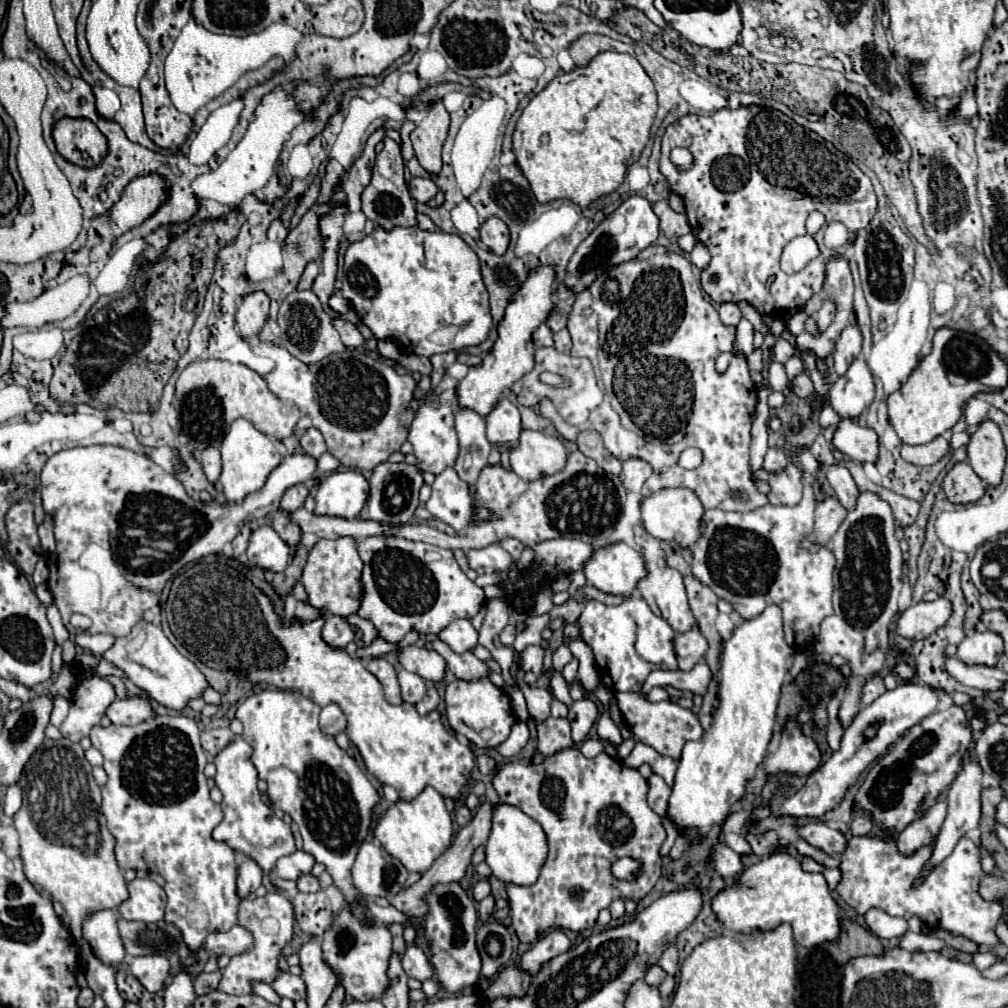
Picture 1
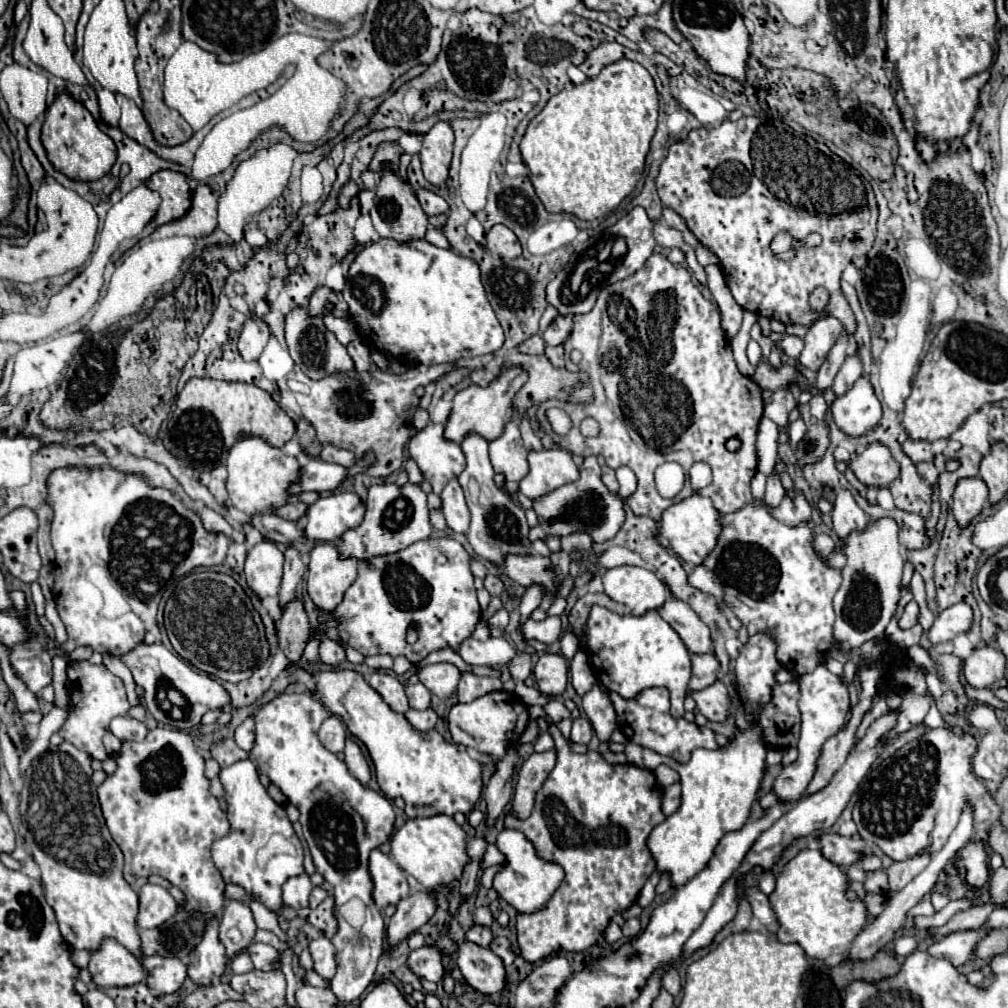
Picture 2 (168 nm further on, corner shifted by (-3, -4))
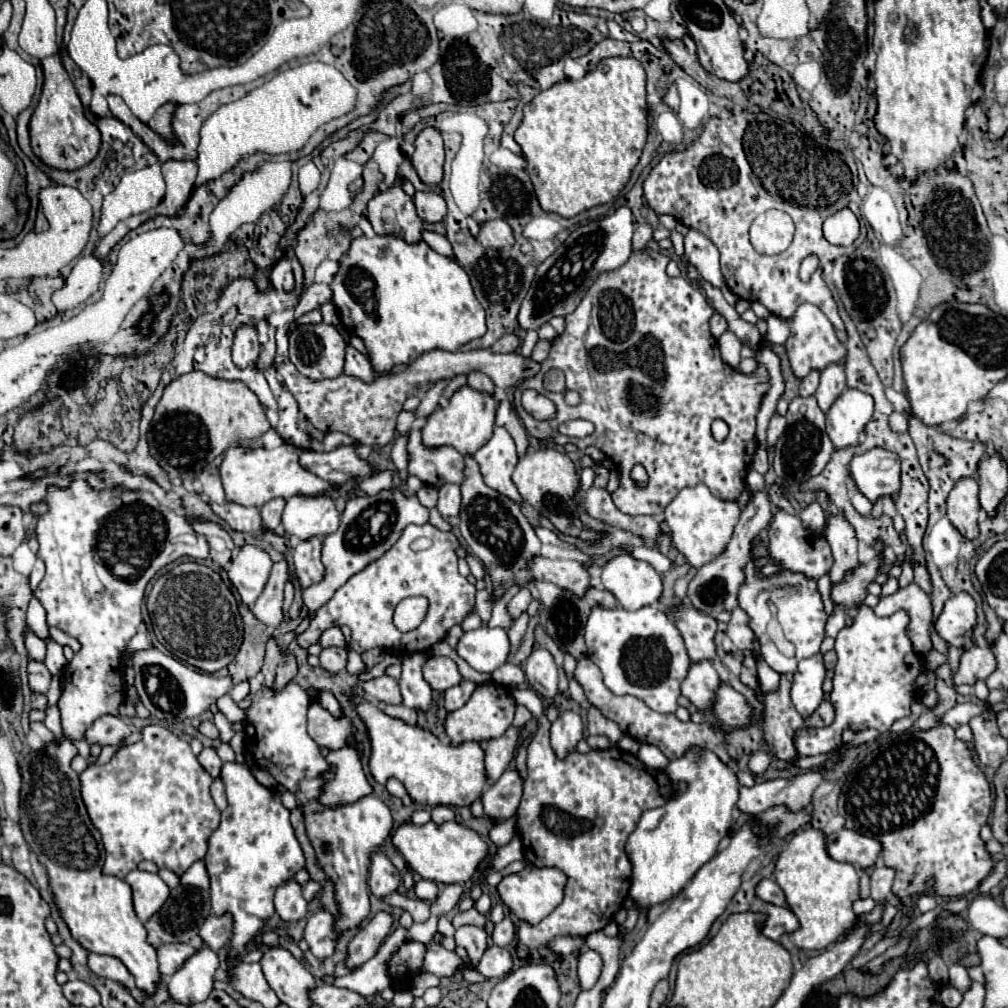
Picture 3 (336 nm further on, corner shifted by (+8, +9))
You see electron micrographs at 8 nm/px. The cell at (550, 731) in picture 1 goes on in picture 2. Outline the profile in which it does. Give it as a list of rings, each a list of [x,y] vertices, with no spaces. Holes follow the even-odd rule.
[[[555,750],[531,754],[523,762],[523,766],[519,770],[517,786],[515,786],[515,796],[511,802],[511,812],[515,814],[515,818],[519,818],[519,820],[529,818],[533,804],[535,804],[535,794],[543,786],[547,774],[553,770],[553,766],[555,766]]]

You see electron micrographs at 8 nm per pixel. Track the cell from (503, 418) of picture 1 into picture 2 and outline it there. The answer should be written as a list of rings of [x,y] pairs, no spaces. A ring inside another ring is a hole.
[[[509,420],[505,424],[505,432],[501,438],[489,442],[489,458],[495,472],[505,476],[503,490],[515,500],[519,482],[523,474],[527,474],[527,448],[523,446],[517,420]]]

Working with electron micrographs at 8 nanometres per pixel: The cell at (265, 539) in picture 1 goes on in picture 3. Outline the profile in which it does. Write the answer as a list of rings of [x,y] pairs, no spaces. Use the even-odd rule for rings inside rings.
[[[244,545],[238,549],[238,555],[232,559],[228,569],[228,577],[238,589],[244,605],[250,607],[258,599],[268,581],[270,569],[272,559],[264,549],[256,545]]]

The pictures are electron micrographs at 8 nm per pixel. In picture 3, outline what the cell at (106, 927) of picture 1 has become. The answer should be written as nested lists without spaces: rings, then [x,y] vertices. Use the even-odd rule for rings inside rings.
[[[88,953],[88,969],[96,973],[98,977],[106,977],[106,979],[120,981],[120,983],[126,983],[130,977],[130,971],[120,959],[98,955],[98,953]]]

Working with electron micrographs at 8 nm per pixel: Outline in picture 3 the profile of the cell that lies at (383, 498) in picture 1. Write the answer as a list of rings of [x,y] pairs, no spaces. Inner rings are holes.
[[[384,489],[378,495],[354,495],[348,499],[346,509],[340,519],[336,533],[322,539],[322,563],[326,567],[324,581],[320,585],[310,585],[302,591],[302,599],[308,611],[316,611],[320,605],[330,601],[334,591],[344,585],[354,573],[364,569],[368,563],[382,557],[402,535],[406,525],[428,523],[428,509],[418,501],[416,495],[404,495],[402,489]]]

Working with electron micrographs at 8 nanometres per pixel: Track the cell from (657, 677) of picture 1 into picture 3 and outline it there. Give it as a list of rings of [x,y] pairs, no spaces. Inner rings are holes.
[[[726,683],[718,685],[710,711],[720,723],[726,723],[726,725],[736,727],[736,729],[746,727],[750,713],[752,713],[746,699]]]

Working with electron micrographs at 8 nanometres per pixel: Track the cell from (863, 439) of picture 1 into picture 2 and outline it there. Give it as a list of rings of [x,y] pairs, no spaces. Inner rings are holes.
[[[873,442],[865,448],[863,454],[855,456],[851,470],[865,486],[889,488],[889,484],[899,476],[901,466],[883,444]]]

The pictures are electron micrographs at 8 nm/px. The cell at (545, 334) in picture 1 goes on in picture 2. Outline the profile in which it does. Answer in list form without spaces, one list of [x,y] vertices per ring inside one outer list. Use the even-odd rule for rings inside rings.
[[[537,334],[537,336],[531,336],[529,340],[521,342],[519,352],[523,352],[523,354],[543,354],[545,352],[545,342],[543,342],[542,335]]]

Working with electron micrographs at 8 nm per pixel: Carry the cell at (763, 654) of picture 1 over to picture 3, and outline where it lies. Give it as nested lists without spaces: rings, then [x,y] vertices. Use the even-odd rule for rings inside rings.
[[[690,747],[682,757],[670,761],[666,773],[674,781],[684,781],[686,791],[658,809],[644,811],[626,843],[632,861],[630,897],[636,899],[638,907],[674,897],[716,855],[720,839],[732,825],[732,809],[738,801],[740,783],[734,769],[710,749]]]

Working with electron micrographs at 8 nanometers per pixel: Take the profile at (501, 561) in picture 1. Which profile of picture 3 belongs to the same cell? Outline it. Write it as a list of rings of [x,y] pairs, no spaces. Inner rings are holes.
[[[534,555],[528,561],[528,569],[534,579],[550,581],[568,589],[580,597],[584,589],[590,587],[588,583],[588,569],[578,561],[562,561],[562,559],[546,559],[542,555]]]

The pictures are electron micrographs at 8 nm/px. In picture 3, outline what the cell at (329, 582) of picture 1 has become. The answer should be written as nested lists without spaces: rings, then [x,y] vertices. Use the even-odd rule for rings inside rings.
[[[310,537],[306,541],[300,541],[292,555],[294,555],[294,569],[300,579],[302,589],[320,583],[324,579],[324,565],[320,561],[320,551],[322,551],[322,539],[320,537]]]

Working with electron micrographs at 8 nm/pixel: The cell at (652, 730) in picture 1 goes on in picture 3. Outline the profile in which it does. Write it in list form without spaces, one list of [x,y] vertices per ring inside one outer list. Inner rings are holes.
[[[580,659],[578,661],[578,667],[574,671],[574,677],[582,685],[588,701],[592,705],[596,705],[604,713],[604,717],[616,721],[620,725],[620,729],[622,729],[624,735],[634,737],[638,743],[656,745],[670,761],[676,759],[676,757],[682,757],[684,755],[684,749],[688,749],[688,745],[700,745],[700,747],[712,749],[722,761],[730,761],[730,755],[726,753],[726,749],[722,745],[724,739],[708,723],[692,723],[692,721],[684,723],[684,721],[676,719],[676,715],[672,715],[672,713],[656,713],[656,711],[652,711],[644,701],[640,701],[640,699],[632,697],[632,695],[618,697],[618,695],[610,693],[610,689],[602,681],[600,669],[592,661],[588,661],[588,659]]]

